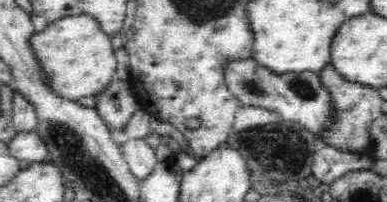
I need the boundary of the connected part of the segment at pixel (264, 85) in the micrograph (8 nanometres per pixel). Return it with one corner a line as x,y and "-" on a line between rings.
251,57
224,59
218,66
223,85
237,103
247,107
260,107
278,115
283,121
297,123
320,144
327,139
329,131
335,131
337,121
341,121
335,98
324,86
319,74
306,72
277,76

